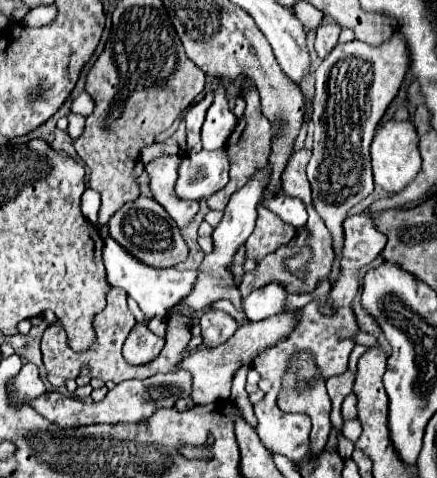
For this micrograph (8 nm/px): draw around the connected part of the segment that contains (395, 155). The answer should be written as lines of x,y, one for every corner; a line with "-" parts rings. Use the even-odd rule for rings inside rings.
389,120
385,122
371,144
371,160
373,160
373,174
375,174
375,184
381,186
389,194
397,194
403,190
421,170
421,158
417,150
417,138
415,138
415,128
411,122
395,122

